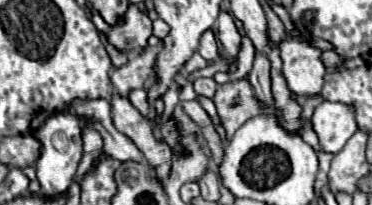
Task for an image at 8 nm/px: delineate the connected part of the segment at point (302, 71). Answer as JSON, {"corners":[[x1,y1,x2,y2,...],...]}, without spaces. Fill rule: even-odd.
{"corners":[[299,29,299,37,287,37,279,43,283,59,283,75,293,93,309,97,321,91,325,65,321,61,321,49,305,41,307,29]]}

